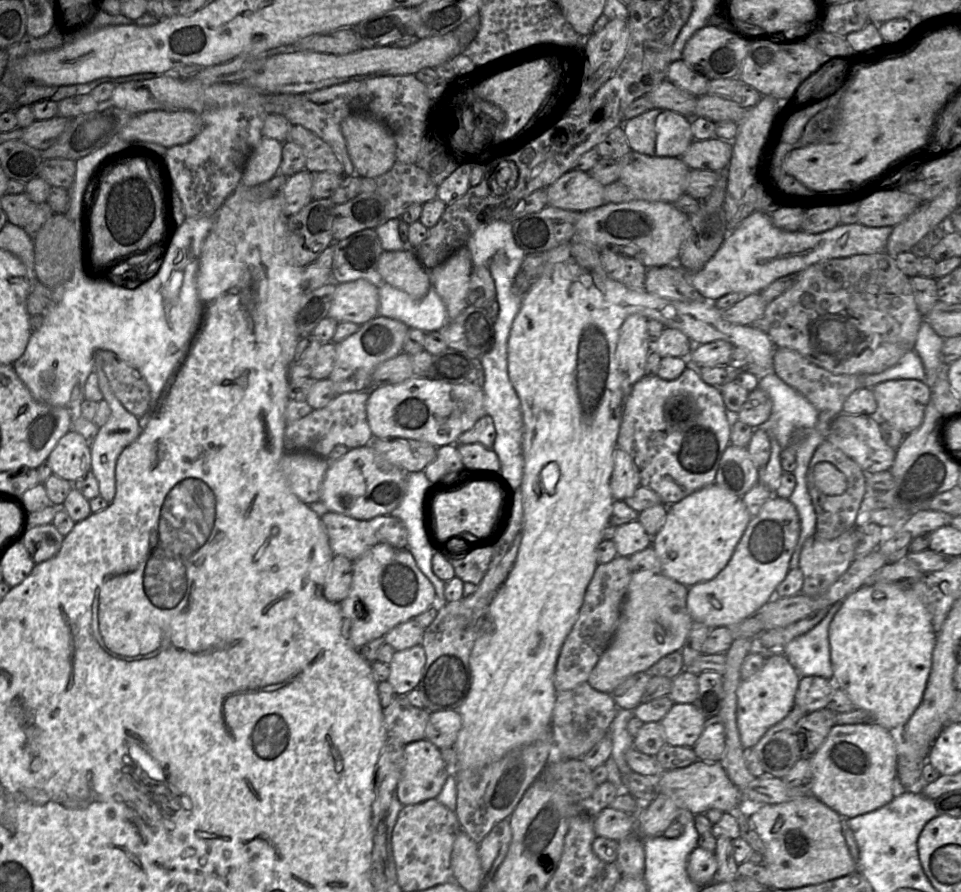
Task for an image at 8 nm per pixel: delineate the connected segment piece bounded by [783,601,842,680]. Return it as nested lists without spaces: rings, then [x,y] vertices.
[[[842,601],[833,604],[816,626],[784,646],[783,653],[801,676],[821,676],[833,680],[828,631],[841,604]]]

